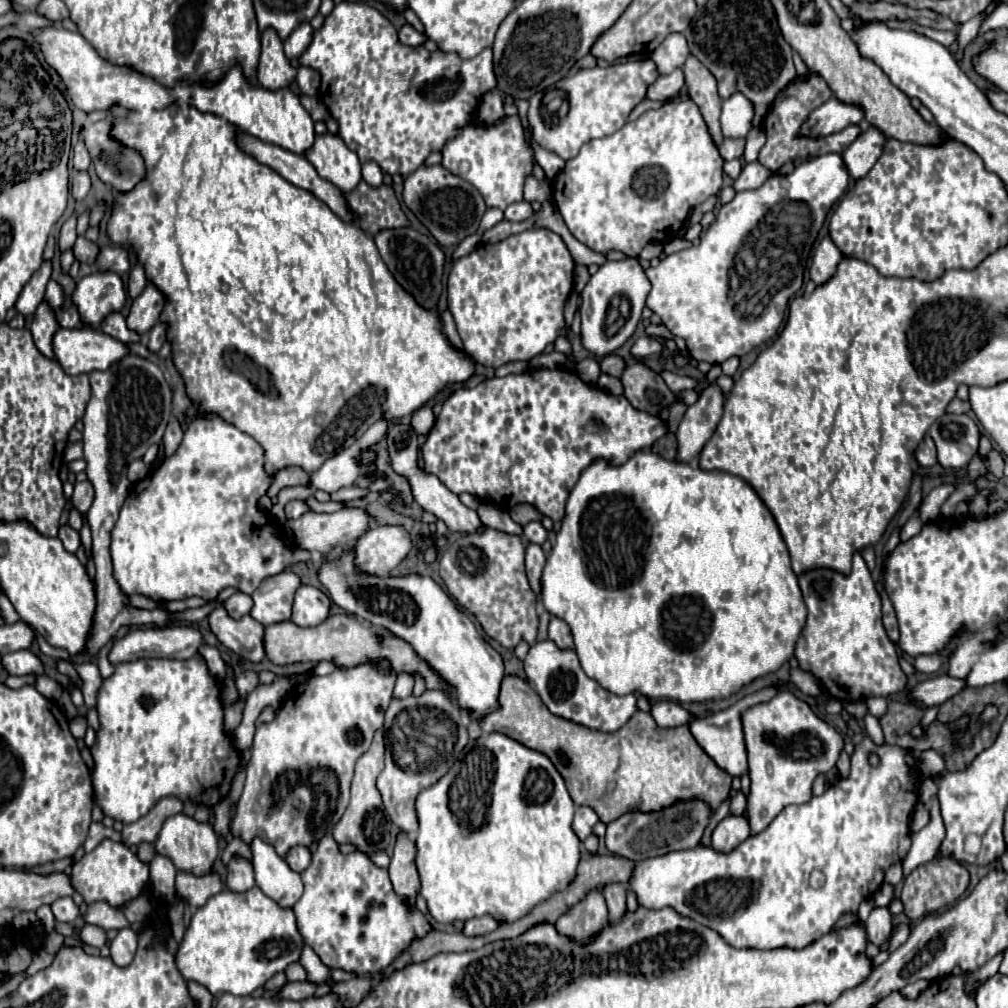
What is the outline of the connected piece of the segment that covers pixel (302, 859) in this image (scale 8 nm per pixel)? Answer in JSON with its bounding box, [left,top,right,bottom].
[287,846,311,872]

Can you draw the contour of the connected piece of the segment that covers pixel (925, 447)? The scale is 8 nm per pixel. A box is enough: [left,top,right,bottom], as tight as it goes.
[915,434,937,468]

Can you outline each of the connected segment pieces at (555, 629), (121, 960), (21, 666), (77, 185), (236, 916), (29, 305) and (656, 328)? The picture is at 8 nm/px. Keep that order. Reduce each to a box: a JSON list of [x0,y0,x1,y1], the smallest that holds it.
[[549,618,573,648],[111,928,137,966],[3,650,43,676],[71,172,91,200],[177,886,305,996],[15,260,51,316],[645,323,676,340]]

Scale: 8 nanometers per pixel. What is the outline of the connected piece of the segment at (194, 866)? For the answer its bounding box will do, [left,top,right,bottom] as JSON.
[155,814,217,874]

